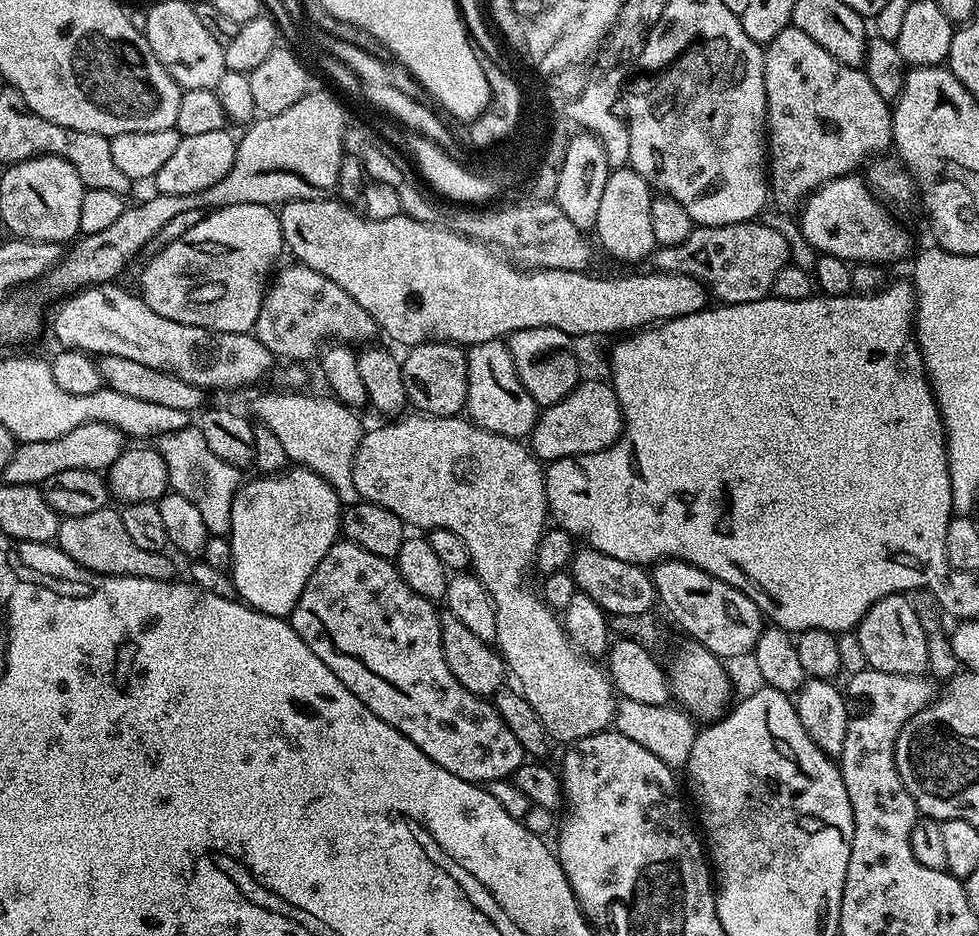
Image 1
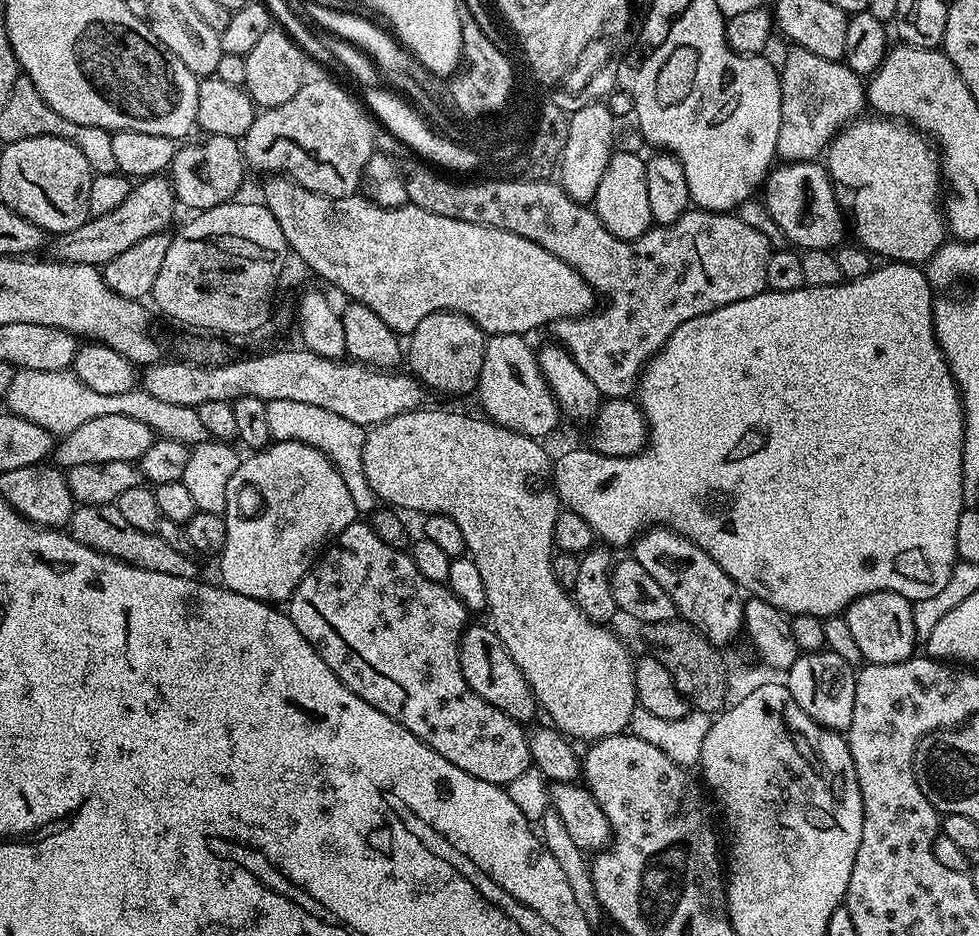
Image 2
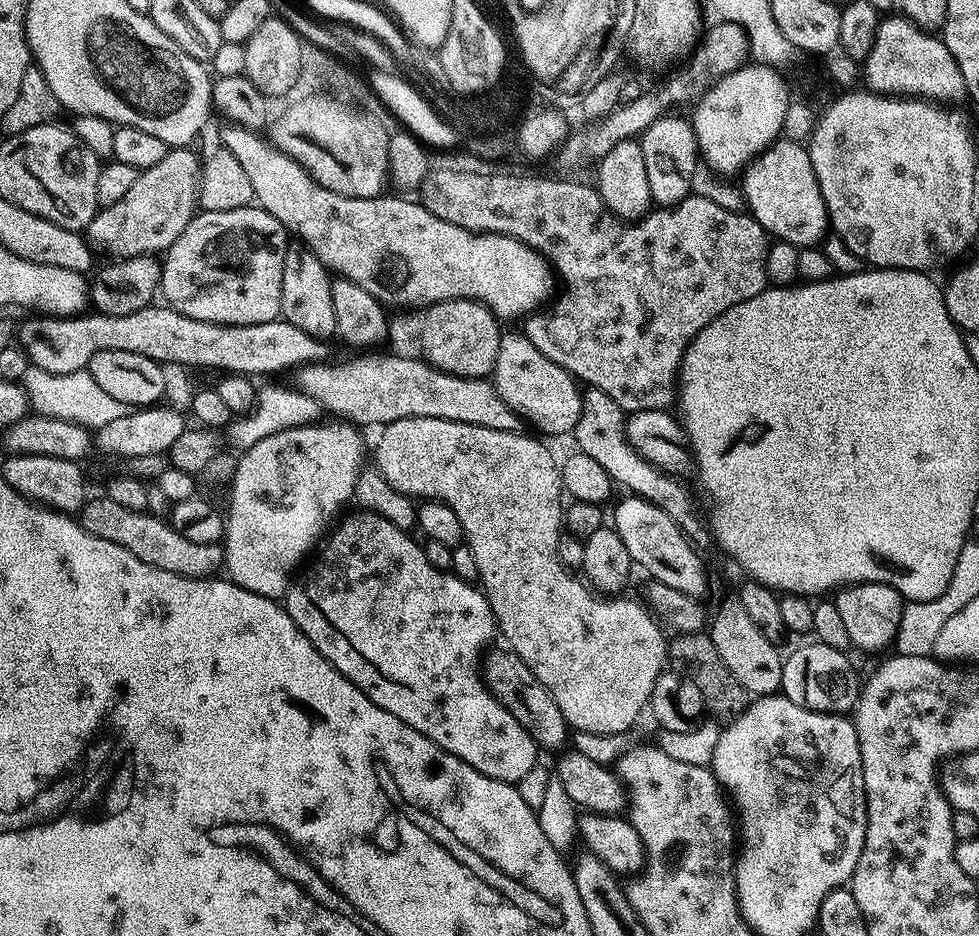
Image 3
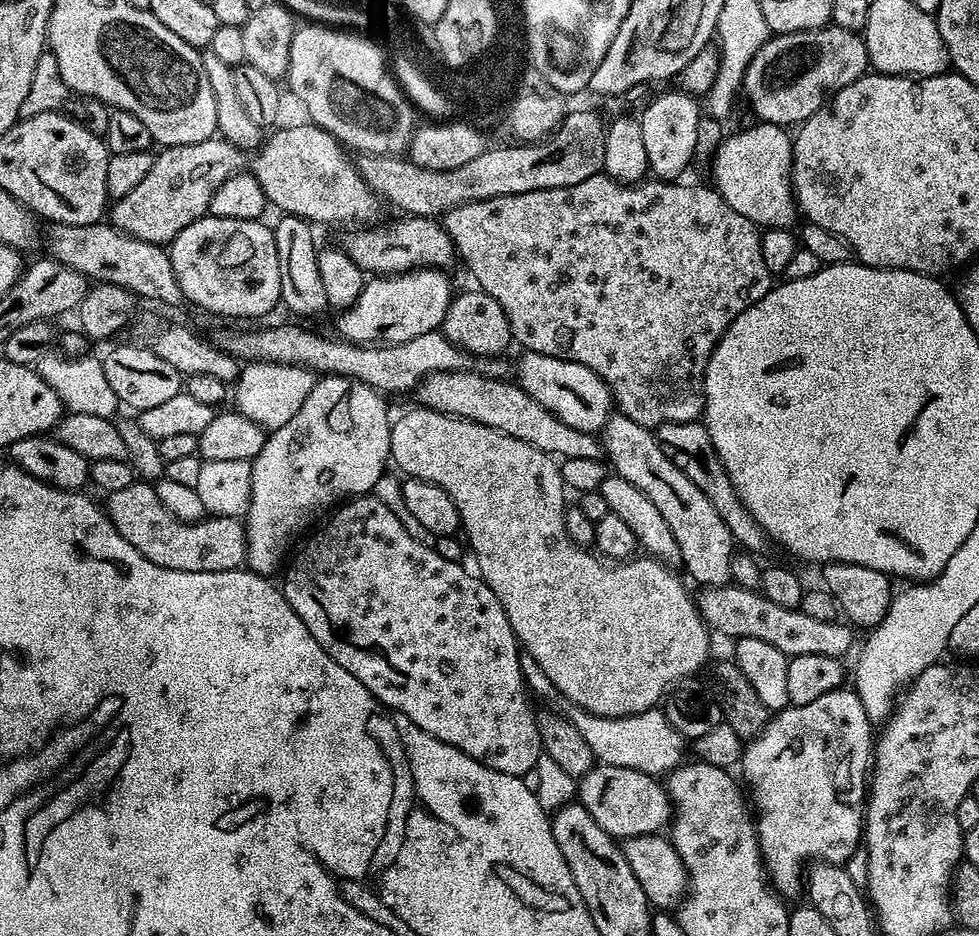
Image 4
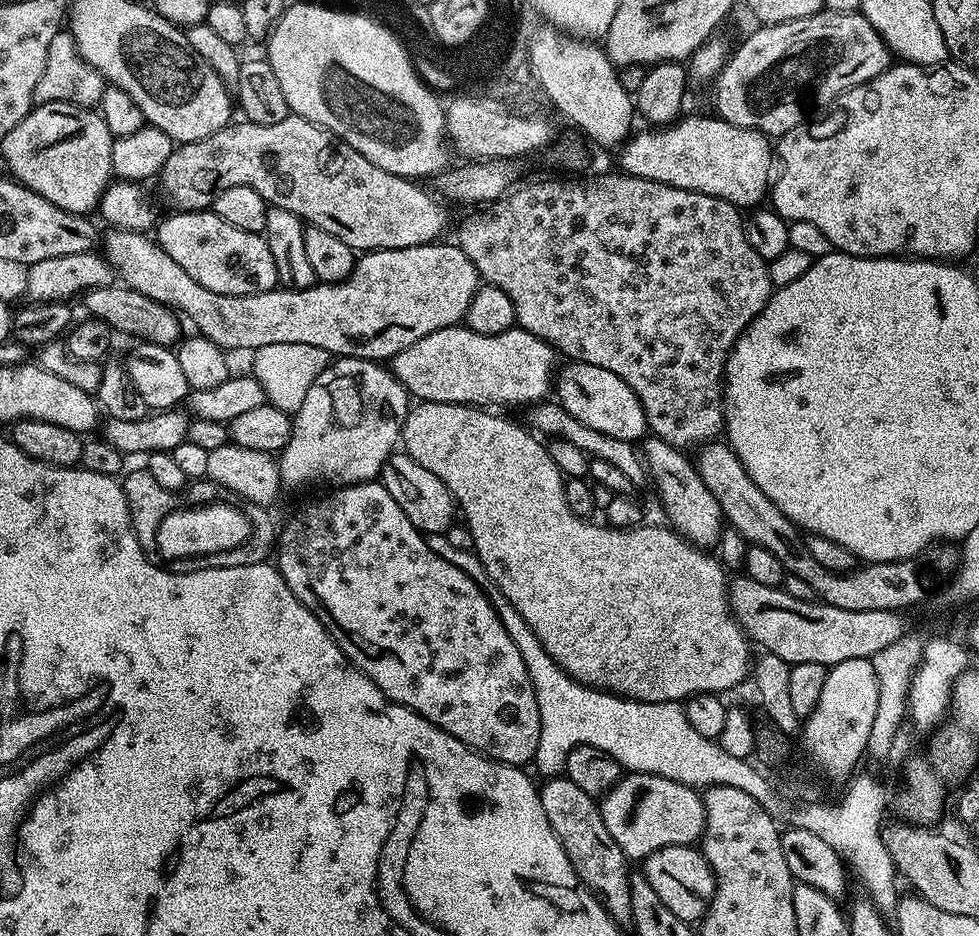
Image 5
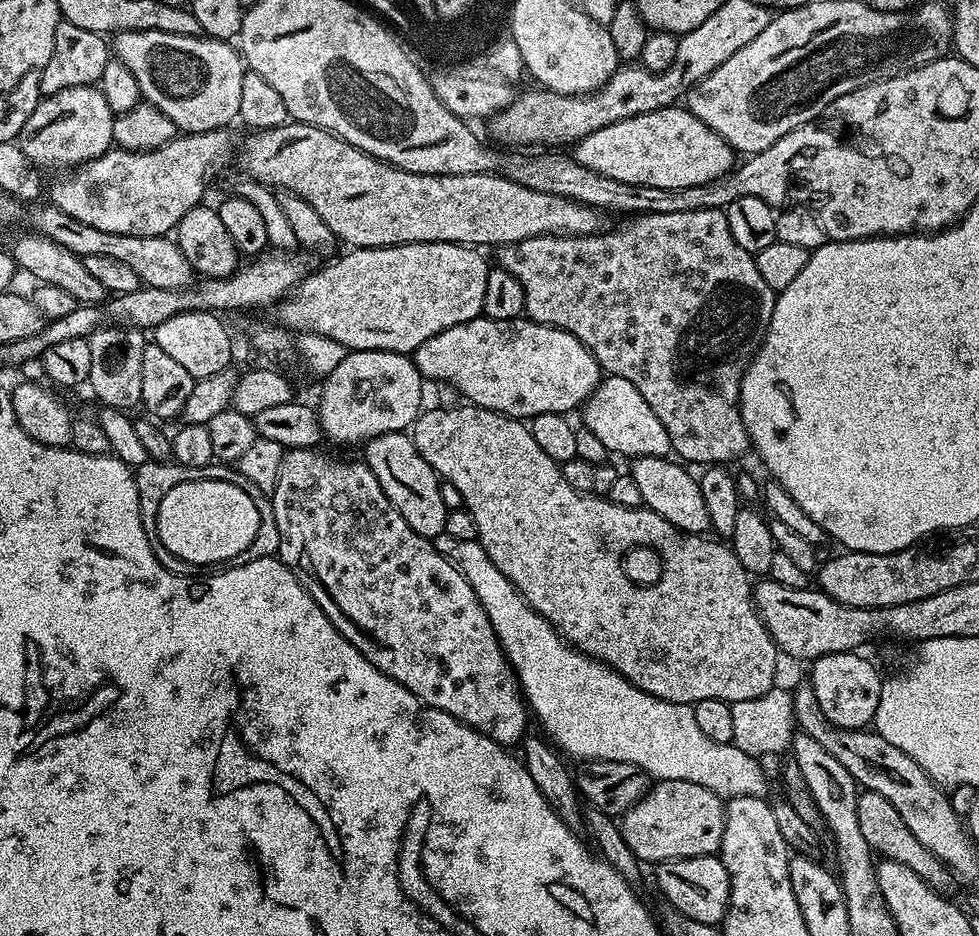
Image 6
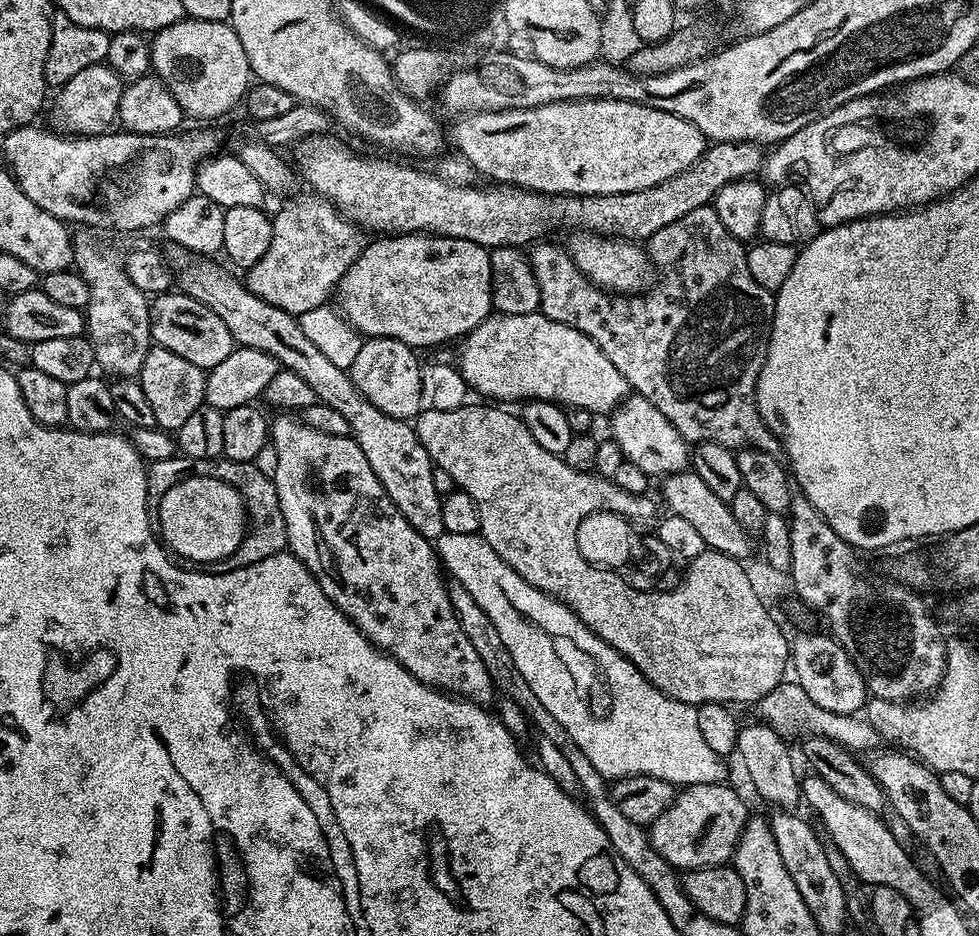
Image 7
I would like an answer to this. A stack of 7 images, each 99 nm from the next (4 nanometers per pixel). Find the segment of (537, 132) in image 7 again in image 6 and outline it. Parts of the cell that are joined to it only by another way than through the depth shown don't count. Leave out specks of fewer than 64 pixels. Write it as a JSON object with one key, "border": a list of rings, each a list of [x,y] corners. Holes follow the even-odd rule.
{"border":[[[673,106],[654,110],[646,114],[638,114],[634,118],[626,118],[600,130],[594,130],[586,138],[576,141],[574,158],[582,166],[592,168],[598,174],[606,174],[606,178],[618,178],[618,182],[630,182],[638,186],[658,186],[659,188],[685,188],[686,186],[702,186],[706,182],[714,182],[736,168],[738,156],[734,149],[725,142],[706,122],[694,118],[687,107]]]}

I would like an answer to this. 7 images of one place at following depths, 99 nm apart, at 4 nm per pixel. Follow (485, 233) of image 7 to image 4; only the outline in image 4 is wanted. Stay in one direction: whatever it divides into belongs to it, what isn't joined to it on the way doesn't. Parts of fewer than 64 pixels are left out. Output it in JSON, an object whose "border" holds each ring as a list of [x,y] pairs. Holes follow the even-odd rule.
{"border":[[[311,122],[292,124],[289,128],[277,127],[272,137],[265,139],[260,147],[255,149],[250,165],[252,177],[262,186],[269,205],[274,209],[281,208],[281,213],[289,216],[301,216],[302,219],[319,224],[352,224],[348,226],[368,226],[377,219],[382,201],[376,191],[362,178],[359,167],[347,156],[345,145],[335,136],[322,130]],[[223,138],[194,142],[190,146],[165,147],[160,153],[157,151],[146,178],[142,178],[130,194],[111,205],[112,227],[142,242],[171,245],[172,239],[186,230],[186,226],[209,215],[208,207],[214,198],[214,190],[245,167],[244,156],[245,149]]]}

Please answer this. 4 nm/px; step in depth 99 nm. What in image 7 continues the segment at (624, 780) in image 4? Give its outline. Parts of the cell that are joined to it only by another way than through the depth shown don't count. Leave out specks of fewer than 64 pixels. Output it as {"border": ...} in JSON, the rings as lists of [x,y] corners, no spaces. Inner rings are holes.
{"border":[[[689,784],[681,787],[676,793],[676,801],[665,812],[658,814],[658,818],[647,829],[652,839],[654,850],[677,870],[691,870],[694,868],[719,868],[727,865],[736,855],[736,847],[740,841],[742,830],[746,826],[750,809],[744,805],[744,800],[730,786],[722,784]]]}

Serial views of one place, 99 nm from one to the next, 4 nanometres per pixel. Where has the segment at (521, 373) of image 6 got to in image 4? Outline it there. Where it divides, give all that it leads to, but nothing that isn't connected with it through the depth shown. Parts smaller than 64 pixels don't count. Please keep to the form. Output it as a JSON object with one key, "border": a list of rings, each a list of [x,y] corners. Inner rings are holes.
{"border":[[[276,324],[273,328],[256,328],[253,332],[228,332],[222,347],[241,362],[265,360],[275,364],[297,364],[317,374],[349,376],[351,380],[360,380],[381,394],[411,393],[430,374],[454,372],[465,367],[465,353],[452,345],[440,330],[418,334],[418,338],[410,338],[410,342],[397,344],[355,344],[329,336],[319,336],[296,324]]]}

